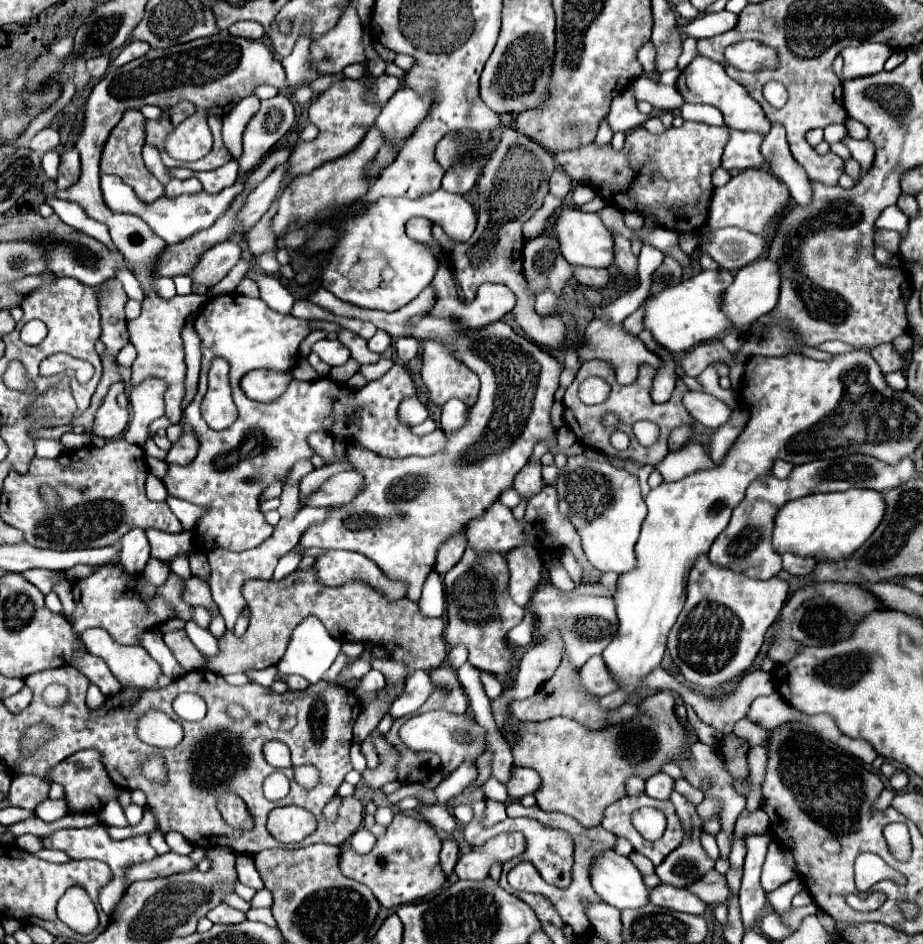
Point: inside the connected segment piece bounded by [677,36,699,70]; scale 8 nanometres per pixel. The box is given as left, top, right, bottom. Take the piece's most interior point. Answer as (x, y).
(689, 52)

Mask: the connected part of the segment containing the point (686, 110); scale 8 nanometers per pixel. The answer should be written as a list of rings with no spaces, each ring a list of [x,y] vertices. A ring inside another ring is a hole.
[[[686,103],[680,108],[684,120],[706,123],[708,125],[725,125],[722,113],[716,107],[702,104]]]

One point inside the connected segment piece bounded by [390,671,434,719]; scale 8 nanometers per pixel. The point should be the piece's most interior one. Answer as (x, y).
(418, 686)

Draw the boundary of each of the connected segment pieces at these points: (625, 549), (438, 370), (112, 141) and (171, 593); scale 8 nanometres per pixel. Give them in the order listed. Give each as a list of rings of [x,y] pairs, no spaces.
[[[578,455],[568,459],[568,465],[558,477],[556,489],[560,511],[576,525],[588,561],[600,571],[612,571],[618,575],[632,571],[636,567],[634,545],[646,517],[646,503],[640,497],[636,475],[610,463],[588,461],[584,455]]]
[[[436,341],[420,343],[424,347],[422,381],[428,387],[430,403],[444,405],[448,399],[458,397],[466,405],[474,405],[480,391],[478,375]]]
[[[128,109],[122,117],[122,121],[114,127],[114,131],[110,133],[106,147],[102,151],[102,161],[100,161],[100,171],[102,173],[110,173],[110,175],[118,175],[126,185],[130,185],[134,189],[134,193],[150,203],[156,201],[158,197],[164,195],[164,185],[146,169],[144,161],[142,161],[142,147],[144,147],[144,115],[138,109]]]
[[[100,567],[92,577],[78,579],[72,587],[76,601],[72,627],[76,633],[82,633],[88,627],[106,627],[116,643],[136,645],[142,631],[154,629],[174,615],[170,607],[176,609],[178,619],[190,619],[192,611],[190,605],[182,601],[182,587],[184,579],[174,573],[170,573],[164,587],[152,587],[142,575],[128,575],[122,567]]]

